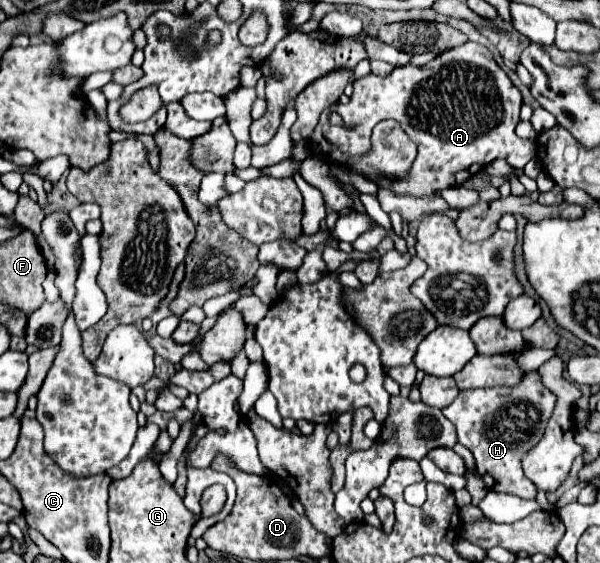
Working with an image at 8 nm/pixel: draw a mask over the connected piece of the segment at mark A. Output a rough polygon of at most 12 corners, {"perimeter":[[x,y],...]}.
{"perimeter":[[484,45],[354,83],[316,151],[366,153],[396,119],[418,145],[398,193],[434,195],[494,159],[524,169],[522,95]]}

